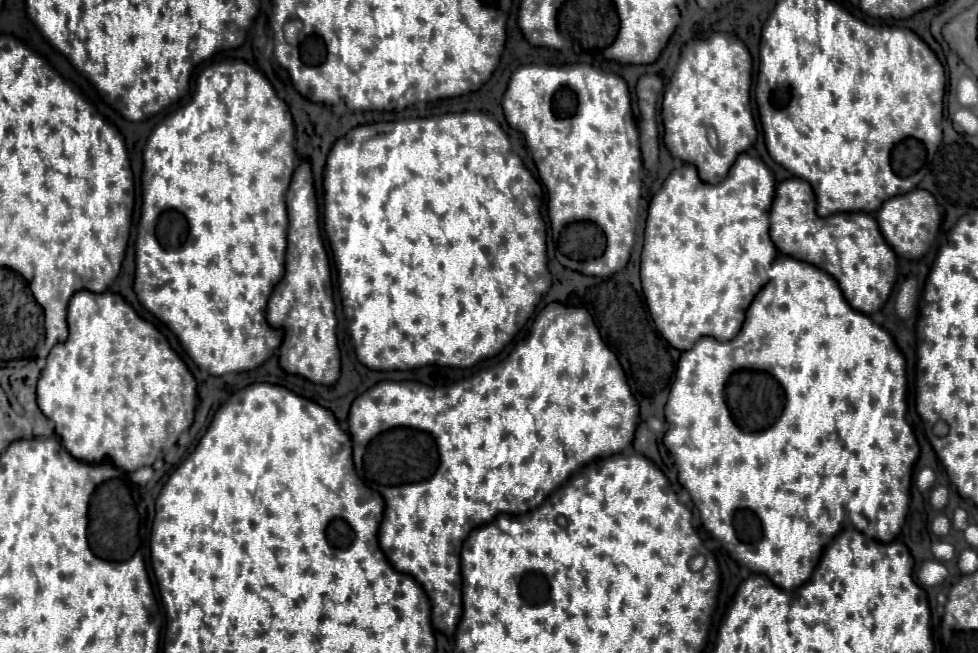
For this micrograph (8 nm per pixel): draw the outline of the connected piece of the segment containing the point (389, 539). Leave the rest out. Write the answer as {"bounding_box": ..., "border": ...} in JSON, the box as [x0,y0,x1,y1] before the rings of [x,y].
{"bounding_box":[348,303,638,635],"border":[[[548,303],[538,317],[534,319],[529,335],[522,340],[514,351],[500,361],[498,365],[481,371],[480,373],[454,383],[454,385],[442,385],[442,387],[430,387],[420,381],[408,381],[408,383],[396,383],[396,381],[384,381],[368,389],[364,395],[360,395],[350,409],[348,423],[350,423],[350,435],[354,439],[354,465],[358,475],[366,483],[374,483],[376,491],[386,501],[384,519],[380,525],[380,547],[384,555],[390,559],[390,563],[402,571],[412,575],[428,593],[432,603],[432,625],[452,635],[456,631],[456,625],[462,617],[462,577],[460,577],[460,549],[468,533],[480,525],[486,525],[488,521],[494,521],[500,513],[526,513],[528,509],[536,509],[556,487],[560,487],[574,471],[578,471],[582,465],[590,463],[596,457],[608,457],[614,453],[620,453],[626,449],[636,433],[636,417],[638,417],[638,401],[632,395],[632,389],[626,381],[626,373],[618,361],[618,357],[610,351],[610,347],[604,343],[600,329],[594,323],[594,317],[584,307],[570,307],[562,303]]]}

